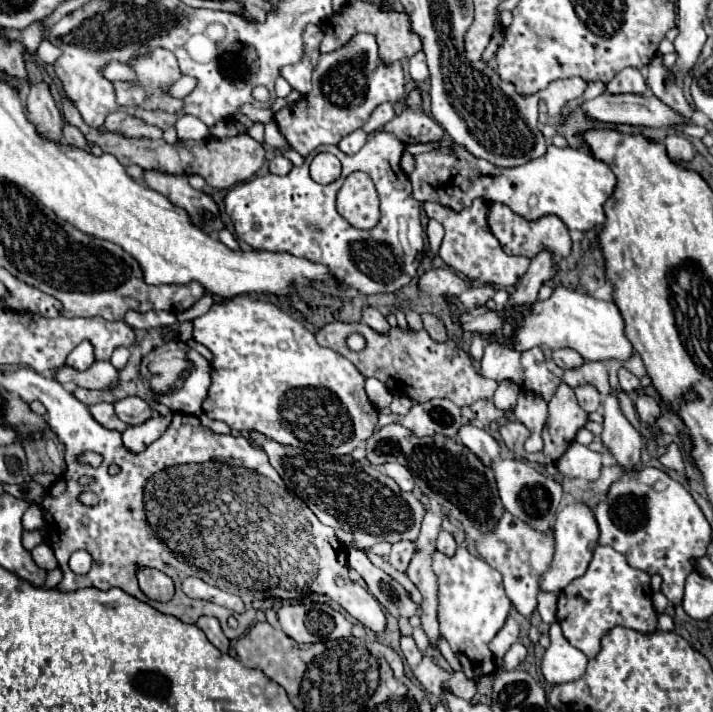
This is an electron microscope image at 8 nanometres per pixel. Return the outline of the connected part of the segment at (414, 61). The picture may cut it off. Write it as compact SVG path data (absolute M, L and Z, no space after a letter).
M419 50L411 60L409 60L409 70L411 70L411 78L413 80L427 80L429 78L429 70L427 70L427 62L425 62L425 52Z

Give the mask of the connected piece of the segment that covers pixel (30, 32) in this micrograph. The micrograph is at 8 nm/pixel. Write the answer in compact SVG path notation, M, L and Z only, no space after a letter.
M35 22L25 30L25 46L29 52L33 52L33 50L37 50L39 42L41 42L41 24Z

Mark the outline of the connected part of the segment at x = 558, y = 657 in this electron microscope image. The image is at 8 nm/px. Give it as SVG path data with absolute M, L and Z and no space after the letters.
M557 622L551 624L549 636L551 646L545 650L541 660L541 672L545 680L551 684L563 684L581 678L587 668L587 656L567 642Z

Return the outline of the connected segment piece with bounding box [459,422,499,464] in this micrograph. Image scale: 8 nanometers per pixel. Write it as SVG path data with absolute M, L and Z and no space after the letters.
M463 424L459 428L459 440L471 450L475 452L481 462L487 462L491 464L495 456L499 456L499 444L493 440L493 436L485 430L485 428L479 428L475 424Z

